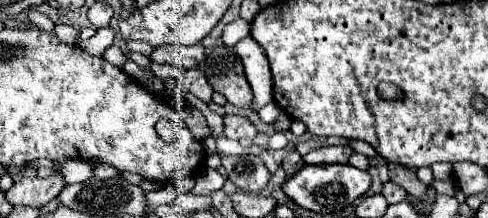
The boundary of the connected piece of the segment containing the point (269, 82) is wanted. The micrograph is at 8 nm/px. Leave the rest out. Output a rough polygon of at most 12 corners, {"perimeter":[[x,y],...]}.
{"perimeter":[[251,36],[235,50],[253,90],[251,110],[273,100],[267,56]]}

